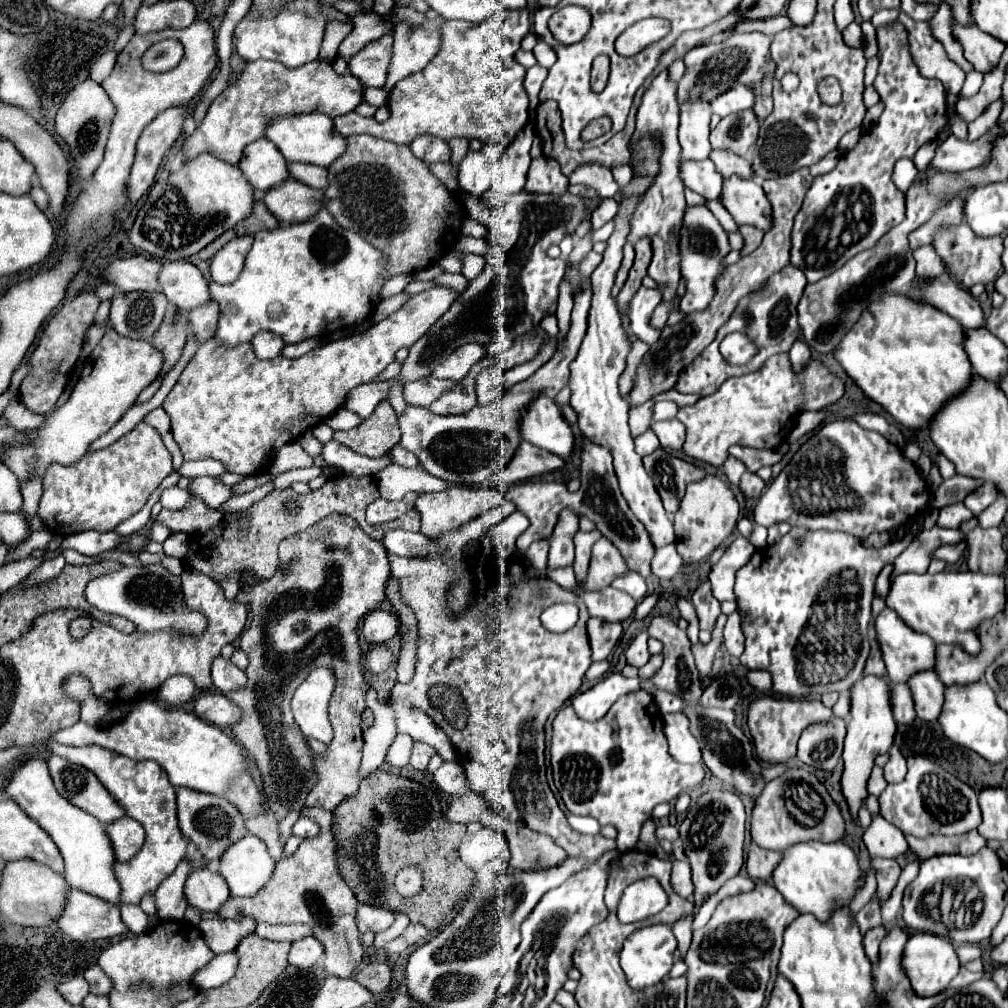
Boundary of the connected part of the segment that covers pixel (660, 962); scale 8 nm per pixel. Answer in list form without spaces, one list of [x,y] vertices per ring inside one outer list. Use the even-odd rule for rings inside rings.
[[[655,924],[635,930],[631,936],[627,936],[623,950],[621,950],[621,968],[627,976],[627,984],[631,988],[647,988],[655,986],[669,974],[673,966],[673,954],[677,950],[677,938],[667,924]]]

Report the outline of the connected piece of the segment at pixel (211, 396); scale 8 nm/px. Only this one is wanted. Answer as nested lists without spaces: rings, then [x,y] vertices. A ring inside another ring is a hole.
[[[435,286],[431,290],[419,292],[401,310],[381,320],[379,324],[373,324],[369,330],[327,342],[297,360],[283,356],[271,360],[259,360],[253,354],[251,344],[239,344],[235,348],[227,348],[221,340],[213,340],[213,338],[205,340],[203,344],[199,344],[199,350],[189,360],[177,384],[171,388],[169,396],[163,402],[163,410],[171,418],[171,432],[181,448],[183,458],[185,460],[215,458],[221,460],[229,472],[241,476],[269,470],[277,450],[283,444],[295,442],[309,426],[313,428],[315,424],[331,416],[335,410],[339,410],[341,404],[345,402],[345,396],[355,386],[373,382],[395,360],[395,352],[403,346],[415,344],[449,310],[449,306],[455,302],[457,296],[459,296],[457,290],[443,286]]]

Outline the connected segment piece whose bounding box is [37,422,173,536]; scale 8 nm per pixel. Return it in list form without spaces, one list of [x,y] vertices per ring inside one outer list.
[[[139,422],[129,434],[111,446],[85,454],[71,466],[51,464],[43,476],[43,496],[37,514],[57,536],[69,536],[83,530],[109,532],[115,530],[123,520],[137,514],[145,506],[151,492],[171,472],[171,454],[163,446],[159,432],[145,422]]]

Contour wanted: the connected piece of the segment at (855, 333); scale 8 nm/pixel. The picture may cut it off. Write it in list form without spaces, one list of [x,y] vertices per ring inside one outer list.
[[[889,292],[887,296],[883,296],[883,300],[873,300],[867,306],[867,312],[863,312],[863,316],[843,336],[835,358],[867,398],[881,404],[897,424],[915,430],[927,426],[937,410],[971,382],[973,368],[961,346],[961,340],[963,328],[955,318],[947,316],[941,310],[935,310],[935,306],[931,304],[915,304],[915,300],[907,300],[907,296],[903,294]]]

